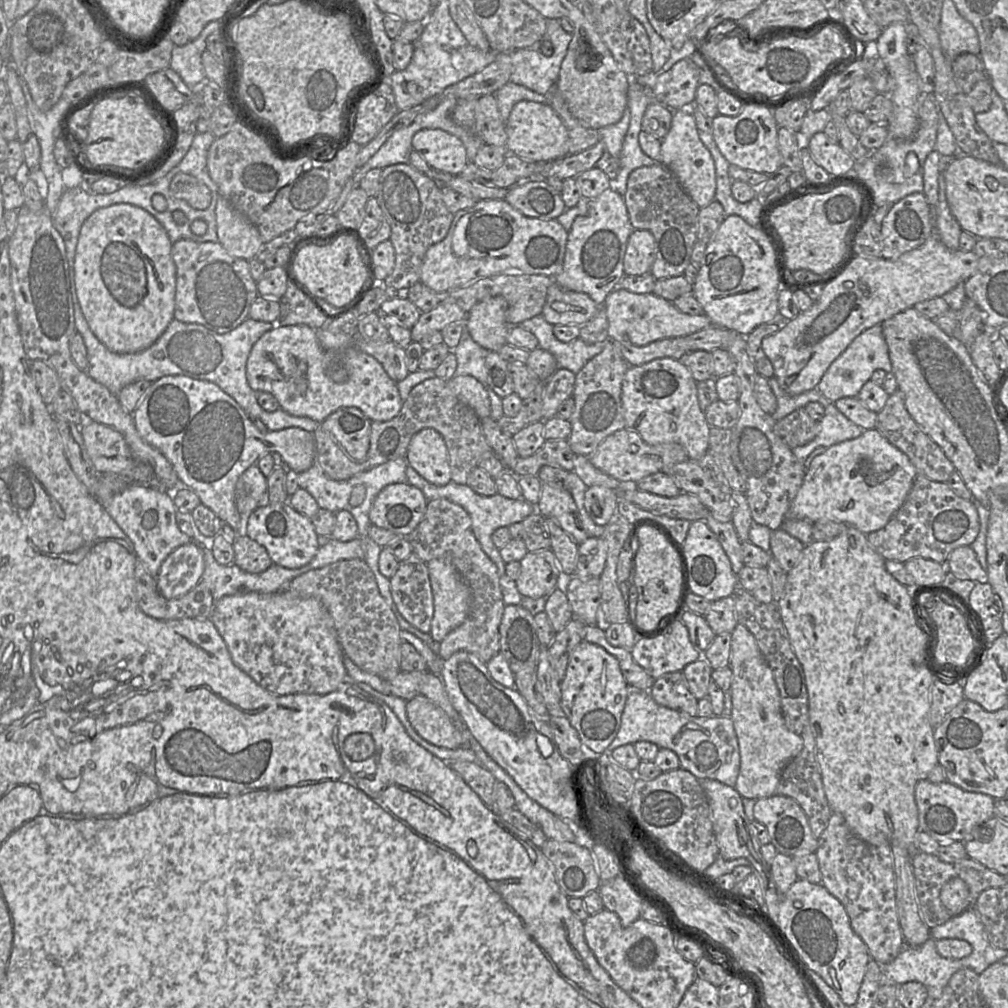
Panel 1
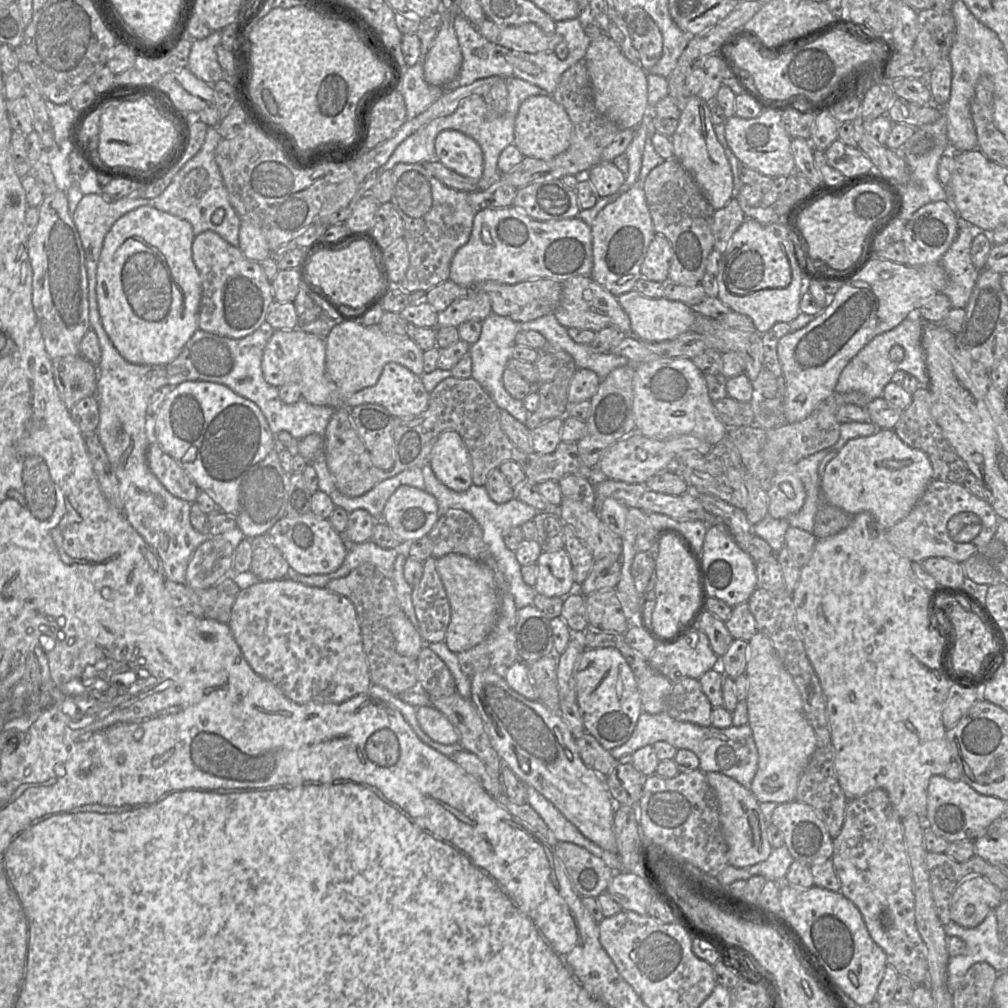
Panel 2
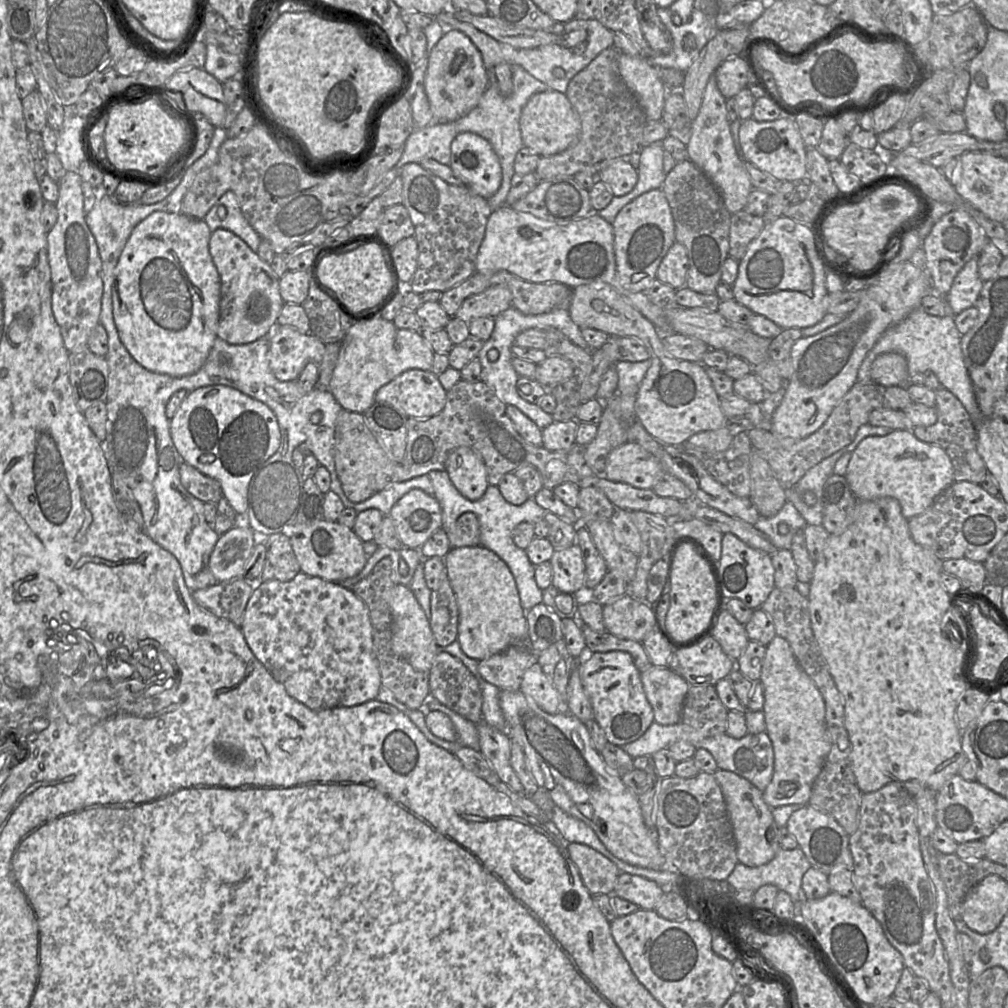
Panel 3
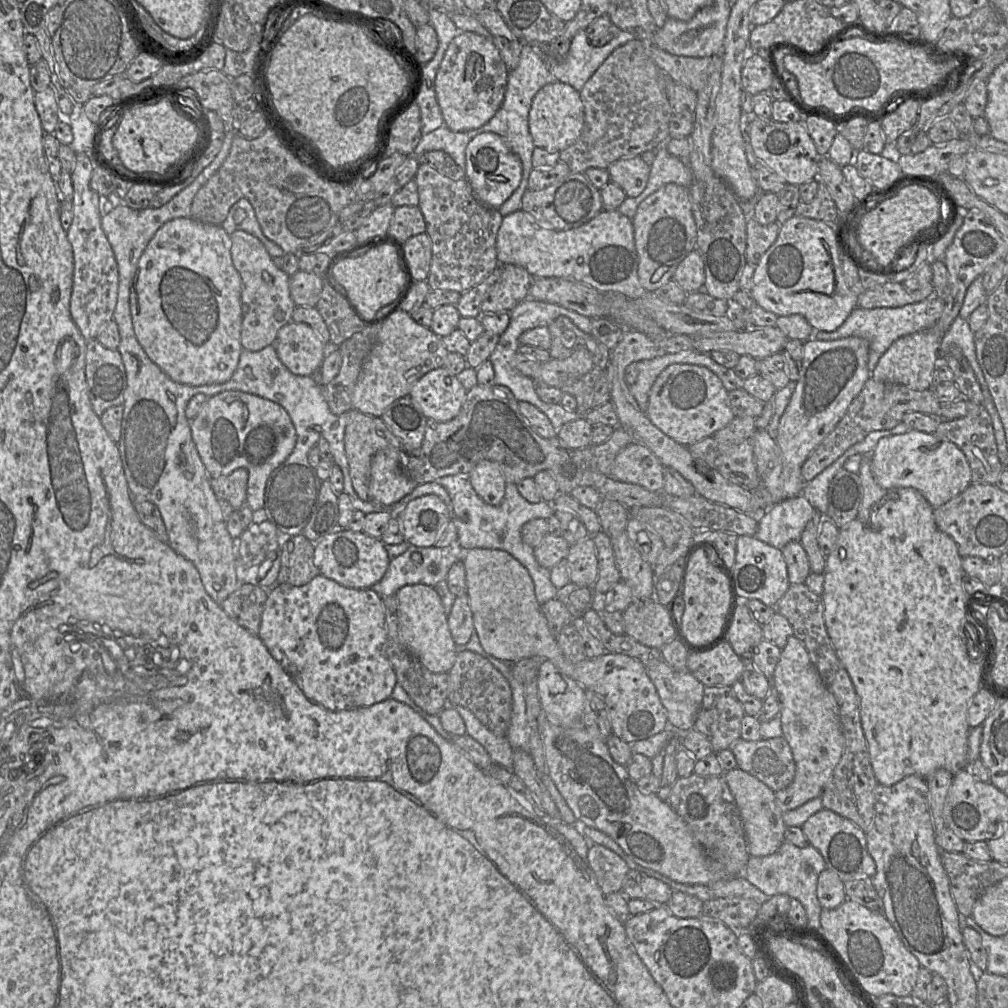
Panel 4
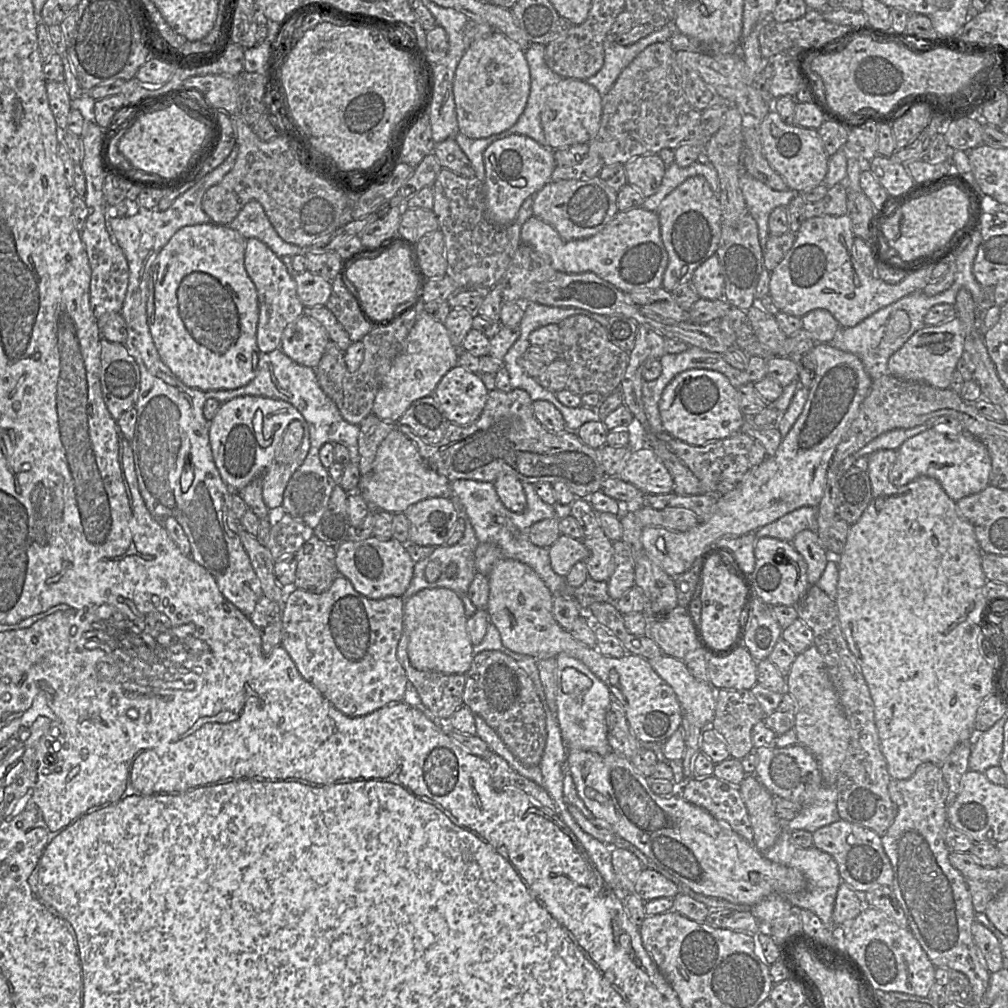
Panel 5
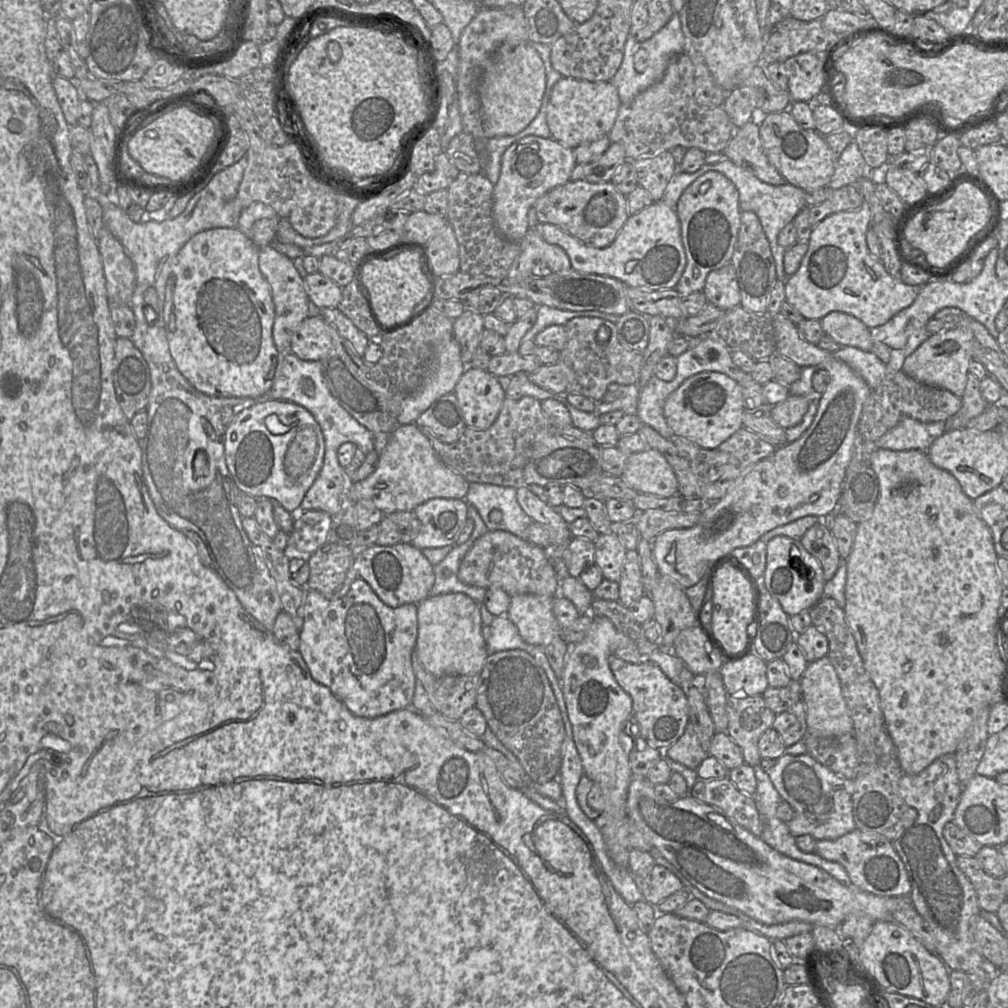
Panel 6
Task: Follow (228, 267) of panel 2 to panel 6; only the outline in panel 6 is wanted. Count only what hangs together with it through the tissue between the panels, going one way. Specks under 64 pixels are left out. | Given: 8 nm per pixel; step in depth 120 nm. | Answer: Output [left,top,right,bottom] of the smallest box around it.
[258,247,309,352]

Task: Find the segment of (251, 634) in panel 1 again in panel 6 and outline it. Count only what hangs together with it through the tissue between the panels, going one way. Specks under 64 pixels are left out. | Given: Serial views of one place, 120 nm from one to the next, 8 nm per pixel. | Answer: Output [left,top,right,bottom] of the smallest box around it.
[294,578,418,718]

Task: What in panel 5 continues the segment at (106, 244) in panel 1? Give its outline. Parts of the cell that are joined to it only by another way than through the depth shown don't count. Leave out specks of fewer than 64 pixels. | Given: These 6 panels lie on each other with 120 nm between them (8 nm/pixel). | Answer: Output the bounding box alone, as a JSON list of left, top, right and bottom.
[139,223,262,390]

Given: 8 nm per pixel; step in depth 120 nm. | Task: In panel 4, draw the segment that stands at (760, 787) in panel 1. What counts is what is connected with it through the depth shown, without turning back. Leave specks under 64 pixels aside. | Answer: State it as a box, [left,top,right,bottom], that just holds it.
[771,636,844,813]

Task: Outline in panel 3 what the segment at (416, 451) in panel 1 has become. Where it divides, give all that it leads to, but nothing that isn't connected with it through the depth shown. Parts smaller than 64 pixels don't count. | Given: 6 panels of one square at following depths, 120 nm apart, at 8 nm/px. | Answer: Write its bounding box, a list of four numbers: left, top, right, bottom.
[444,446,489,501]

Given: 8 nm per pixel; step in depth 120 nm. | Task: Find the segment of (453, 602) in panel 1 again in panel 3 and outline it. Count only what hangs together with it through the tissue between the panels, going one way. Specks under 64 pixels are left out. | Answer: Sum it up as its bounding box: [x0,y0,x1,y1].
[444,545,527,659]

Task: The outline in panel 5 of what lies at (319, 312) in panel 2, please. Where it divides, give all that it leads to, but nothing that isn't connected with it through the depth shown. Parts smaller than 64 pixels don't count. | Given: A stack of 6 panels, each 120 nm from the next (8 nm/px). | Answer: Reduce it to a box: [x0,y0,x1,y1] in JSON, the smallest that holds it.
[325,273,373,342]

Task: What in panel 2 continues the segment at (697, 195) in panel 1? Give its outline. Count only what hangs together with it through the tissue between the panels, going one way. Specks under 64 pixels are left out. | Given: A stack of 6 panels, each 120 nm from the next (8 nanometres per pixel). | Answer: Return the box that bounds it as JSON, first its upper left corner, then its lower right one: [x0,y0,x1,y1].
[670,96,735,209]

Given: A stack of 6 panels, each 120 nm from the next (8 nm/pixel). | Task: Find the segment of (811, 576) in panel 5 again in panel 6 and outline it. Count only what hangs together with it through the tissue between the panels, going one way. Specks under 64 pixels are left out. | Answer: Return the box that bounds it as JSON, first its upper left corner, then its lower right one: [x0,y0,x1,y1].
[799,520,840,582]

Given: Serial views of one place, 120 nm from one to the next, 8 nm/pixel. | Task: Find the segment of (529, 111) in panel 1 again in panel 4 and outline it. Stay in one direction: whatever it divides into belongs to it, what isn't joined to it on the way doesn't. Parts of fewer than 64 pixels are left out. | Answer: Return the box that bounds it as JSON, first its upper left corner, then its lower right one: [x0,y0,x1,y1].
[528,81,584,153]

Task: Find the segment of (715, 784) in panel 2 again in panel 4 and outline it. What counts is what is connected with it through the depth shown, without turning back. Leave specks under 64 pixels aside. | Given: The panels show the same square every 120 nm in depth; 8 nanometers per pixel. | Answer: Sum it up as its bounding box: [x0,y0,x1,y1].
[723,768,786,857]

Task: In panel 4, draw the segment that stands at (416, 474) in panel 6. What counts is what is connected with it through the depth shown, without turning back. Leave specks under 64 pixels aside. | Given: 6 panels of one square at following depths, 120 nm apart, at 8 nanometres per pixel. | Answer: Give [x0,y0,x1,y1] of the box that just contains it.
[370,449,419,506]

